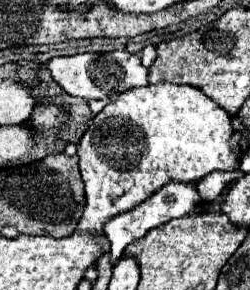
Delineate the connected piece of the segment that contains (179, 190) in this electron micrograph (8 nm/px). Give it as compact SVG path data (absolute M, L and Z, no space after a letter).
M169 181L169 183L163 185L159 191L155 191L149 199L141 201L133 211L125 211L125 213L119 213L119 215L111 217L111 219L103 225L105 237L107 237L109 243L111 243L111 249L109 249L111 263L115 263L115 261L121 257L123 249L125 249L131 241L143 237L149 229L155 229L155 227L159 227L159 225L163 225L163 223L169 223L171 219L191 215L191 213L195 211L195 207L203 201L201 195L199 195L199 191L197 191L197 183L199 183L199 181L187 181L187 183L183 183L183 181Z

